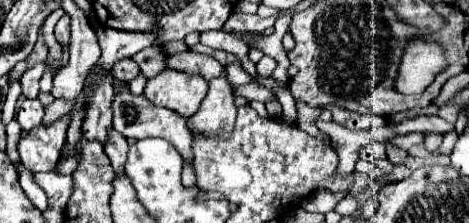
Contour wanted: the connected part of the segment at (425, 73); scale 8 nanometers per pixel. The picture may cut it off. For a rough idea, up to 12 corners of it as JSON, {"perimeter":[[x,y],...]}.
{"perimeter":[[413,41],[397,91],[425,91],[447,61],[439,45]]}

